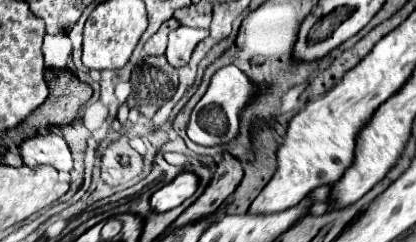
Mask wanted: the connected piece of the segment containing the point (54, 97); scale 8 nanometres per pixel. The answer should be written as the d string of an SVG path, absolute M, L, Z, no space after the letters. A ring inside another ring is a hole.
M47 70L49 98L35 112L37 126L67 126L77 118L79 108L91 98L93 90L69 70Z

